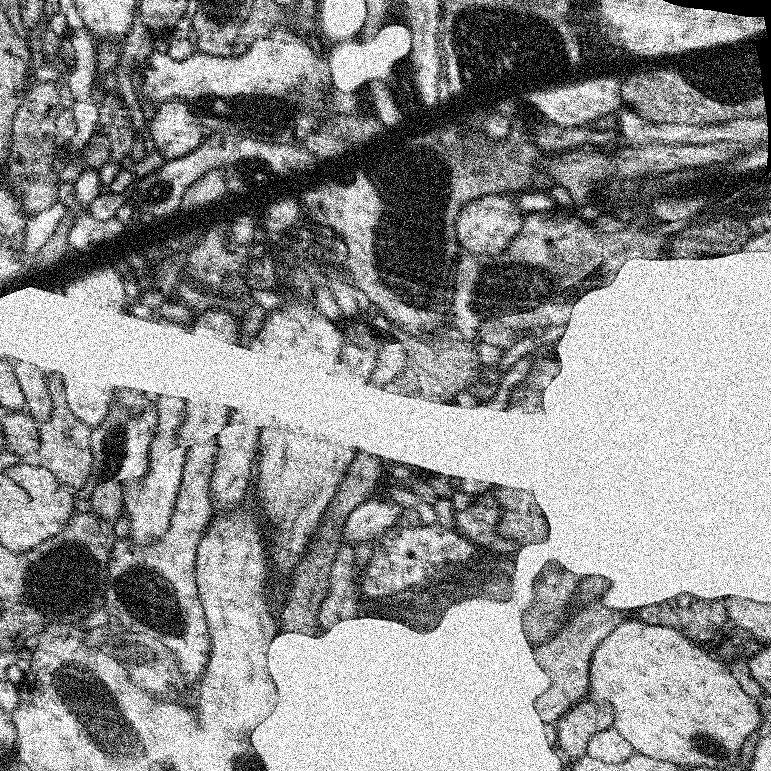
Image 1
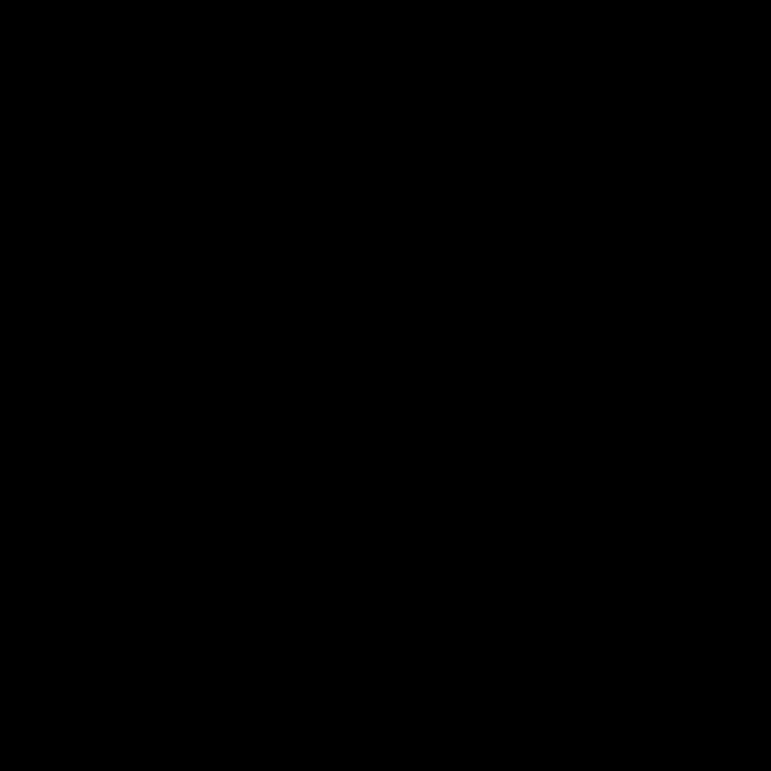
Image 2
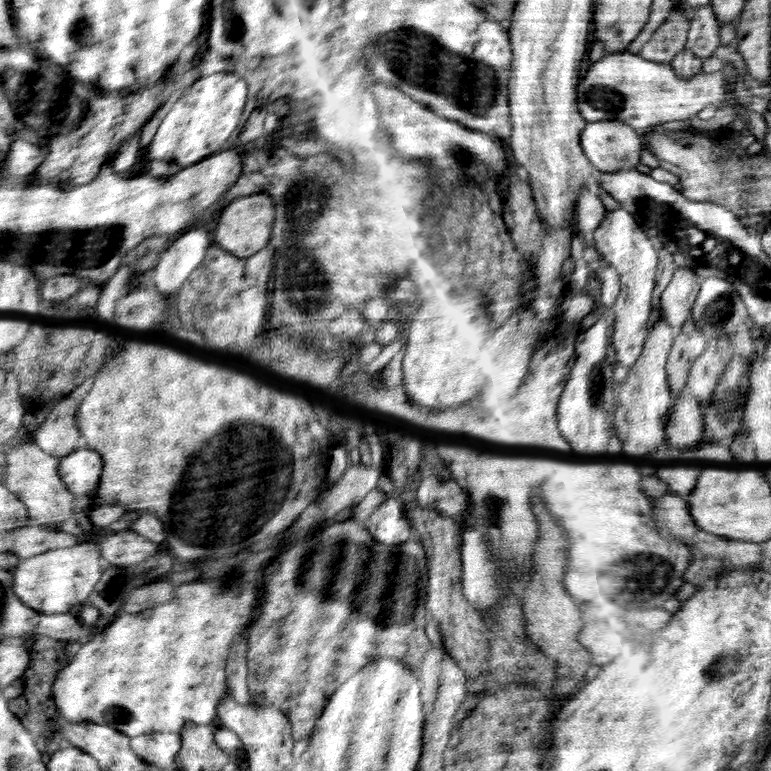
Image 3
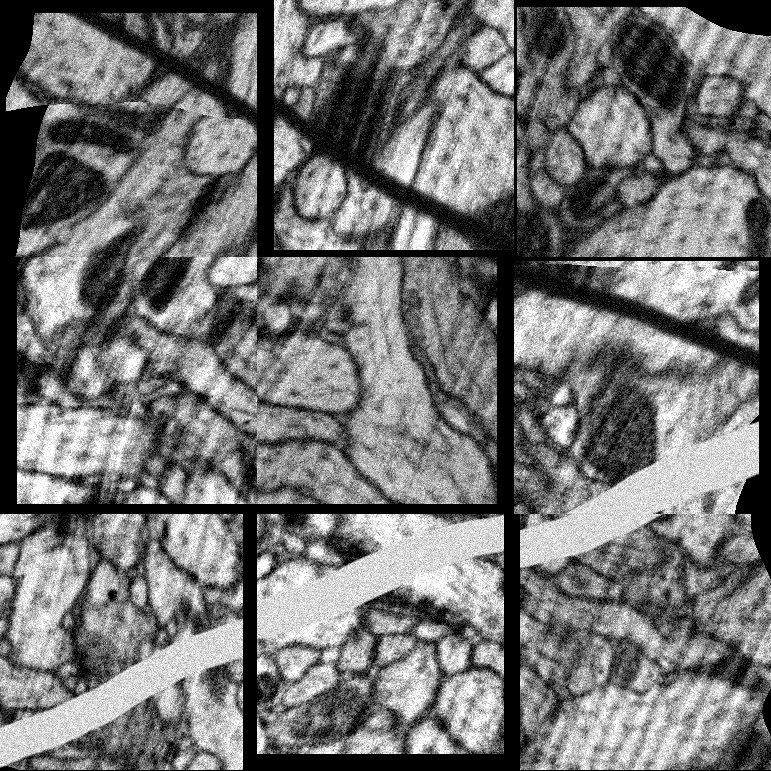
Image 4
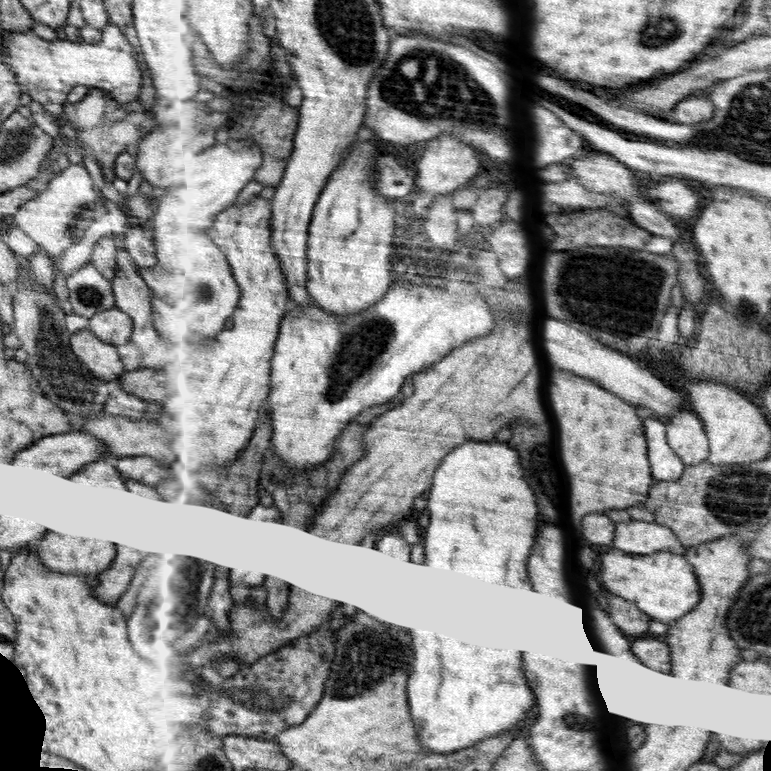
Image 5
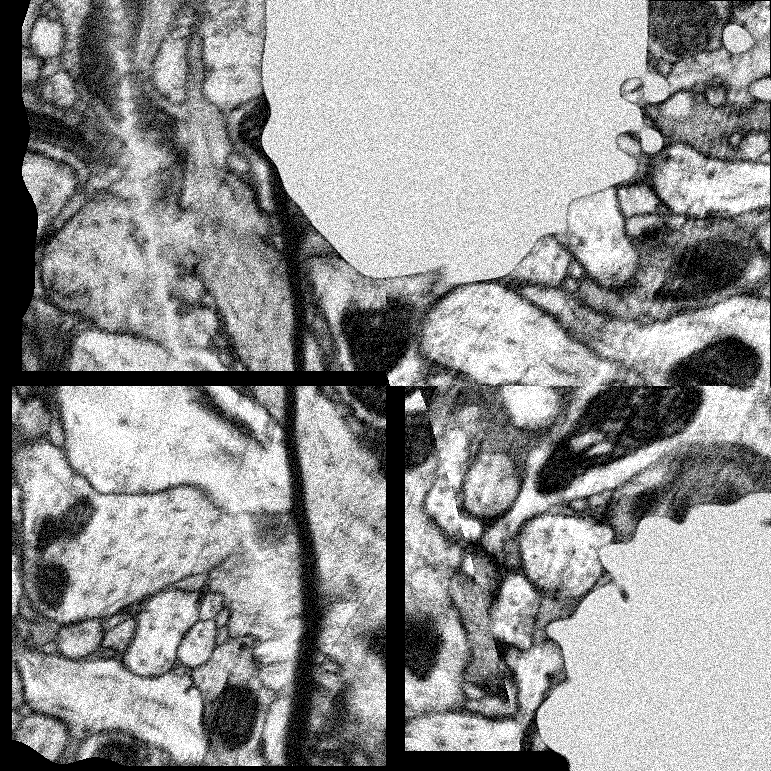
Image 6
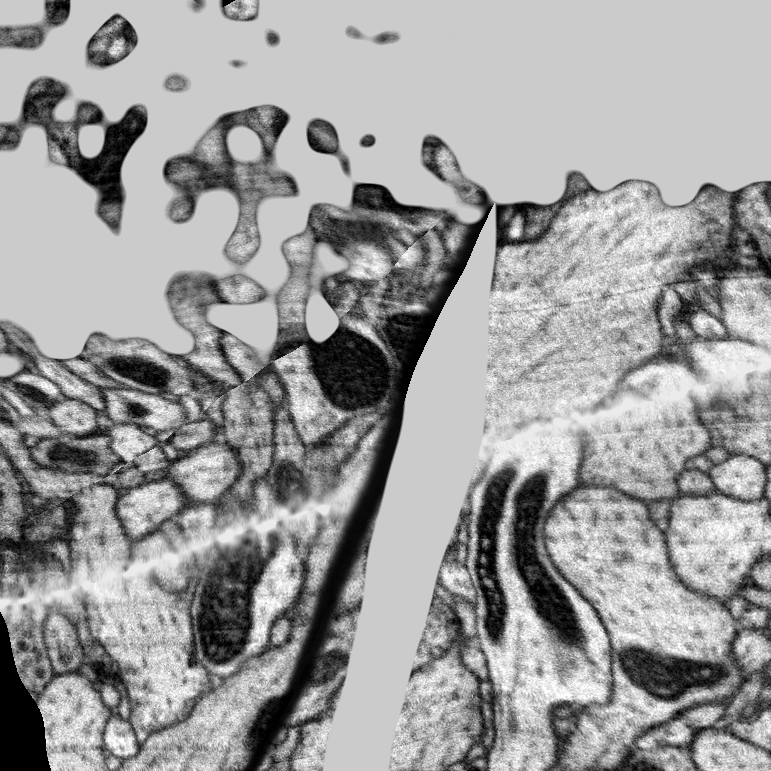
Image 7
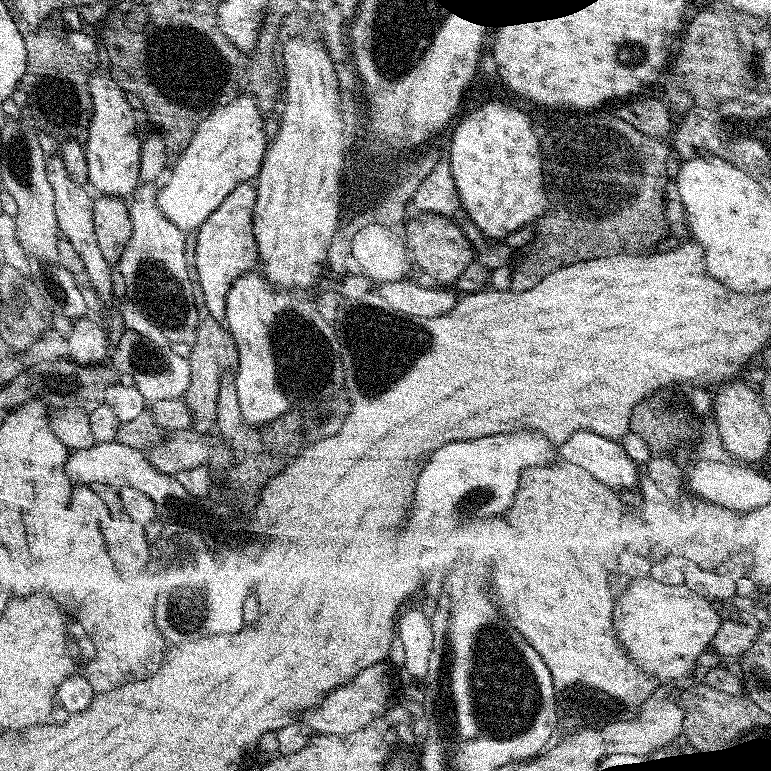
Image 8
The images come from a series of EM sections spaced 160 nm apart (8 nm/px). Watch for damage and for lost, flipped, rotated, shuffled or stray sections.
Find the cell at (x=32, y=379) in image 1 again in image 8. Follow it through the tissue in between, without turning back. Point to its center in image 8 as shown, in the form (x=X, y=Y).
(x=88, y=344)

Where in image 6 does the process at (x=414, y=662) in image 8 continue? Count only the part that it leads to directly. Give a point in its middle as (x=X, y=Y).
(x=197, y=326)

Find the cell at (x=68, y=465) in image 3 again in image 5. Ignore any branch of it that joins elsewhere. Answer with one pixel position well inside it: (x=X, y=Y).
(x=666, y=466)

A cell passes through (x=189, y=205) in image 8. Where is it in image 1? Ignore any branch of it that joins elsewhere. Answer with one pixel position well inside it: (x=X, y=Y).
(x=94, y=298)

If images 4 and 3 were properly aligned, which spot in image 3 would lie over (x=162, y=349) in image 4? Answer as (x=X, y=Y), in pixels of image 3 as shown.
(x=448, y=131)

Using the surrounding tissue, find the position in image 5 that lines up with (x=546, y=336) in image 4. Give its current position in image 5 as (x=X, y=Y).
(x=475, y=492)

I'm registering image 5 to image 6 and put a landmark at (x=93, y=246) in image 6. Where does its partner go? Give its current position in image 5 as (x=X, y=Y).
(x=317, y=761)

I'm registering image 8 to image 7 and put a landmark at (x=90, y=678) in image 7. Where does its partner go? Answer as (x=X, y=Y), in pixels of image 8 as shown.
(x=48, y=616)

